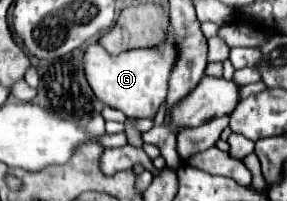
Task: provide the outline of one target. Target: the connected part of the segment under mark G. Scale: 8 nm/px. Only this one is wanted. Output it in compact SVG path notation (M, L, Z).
M168 36L168 40L156 48L128 50L120 52L118 56L110 56L100 44L90 44L84 52L84 74L102 104L122 110L128 118L148 118L154 116L160 104L166 100L168 76L174 62L176 48L172 36Z

